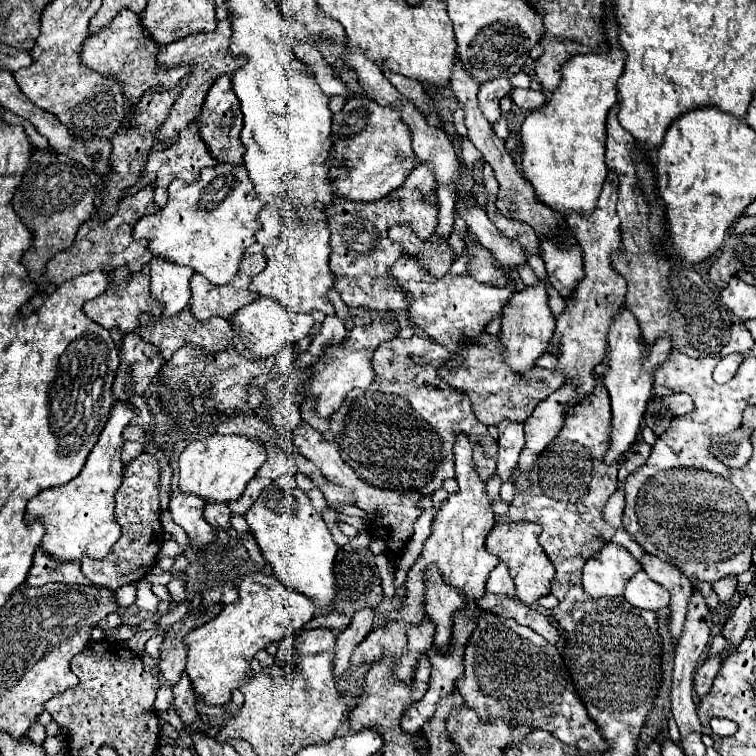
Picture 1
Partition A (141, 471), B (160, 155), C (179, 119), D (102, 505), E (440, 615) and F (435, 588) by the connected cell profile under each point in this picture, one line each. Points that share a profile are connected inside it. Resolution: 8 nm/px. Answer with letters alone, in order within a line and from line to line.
A
B
C
D
E F

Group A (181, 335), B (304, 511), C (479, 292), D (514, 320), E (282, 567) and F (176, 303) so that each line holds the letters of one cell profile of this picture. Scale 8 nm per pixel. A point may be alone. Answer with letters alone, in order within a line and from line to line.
A
B E
C
D
F

